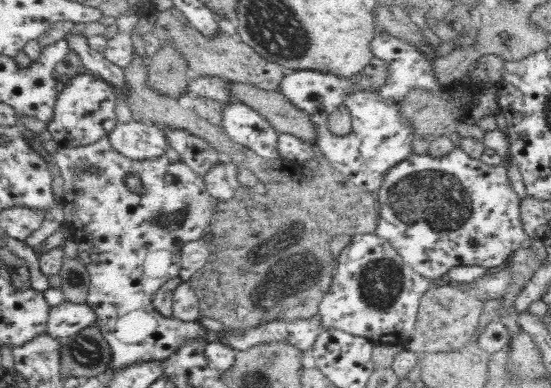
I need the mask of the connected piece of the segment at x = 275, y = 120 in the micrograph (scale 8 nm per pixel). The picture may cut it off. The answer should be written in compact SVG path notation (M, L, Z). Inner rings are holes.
M232 83L234 100L252 107L260 113L279 133L288 133L312 146L318 138L311 115L298 108L280 91L266 91L245 83Z

